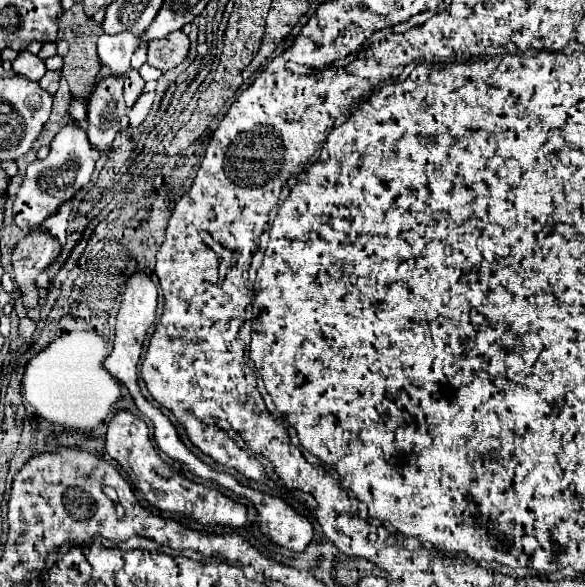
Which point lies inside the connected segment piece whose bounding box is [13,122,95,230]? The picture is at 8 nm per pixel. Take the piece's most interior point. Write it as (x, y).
(49, 183)

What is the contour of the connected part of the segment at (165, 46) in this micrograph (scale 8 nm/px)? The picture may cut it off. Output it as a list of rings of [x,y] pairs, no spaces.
[[[177,30],[169,34],[165,40],[151,40],[149,42],[149,58],[147,62],[163,72],[169,68],[179,66],[189,52],[189,38]]]

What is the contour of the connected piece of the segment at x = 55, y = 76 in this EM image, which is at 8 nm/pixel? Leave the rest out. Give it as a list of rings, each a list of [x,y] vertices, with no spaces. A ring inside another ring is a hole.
[[[45,72],[45,76],[39,80],[41,88],[45,92],[49,92],[49,96],[55,96],[55,92],[59,88],[59,78],[61,78],[61,72]]]

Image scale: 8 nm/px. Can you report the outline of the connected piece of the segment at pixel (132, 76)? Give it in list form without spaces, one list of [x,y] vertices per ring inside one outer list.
[[[129,70],[127,72],[127,80],[125,80],[125,90],[123,90],[127,108],[131,108],[135,104],[135,100],[141,96],[143,86],[145,86],[145,80],[139,76],[139,72],[137,70]]]

